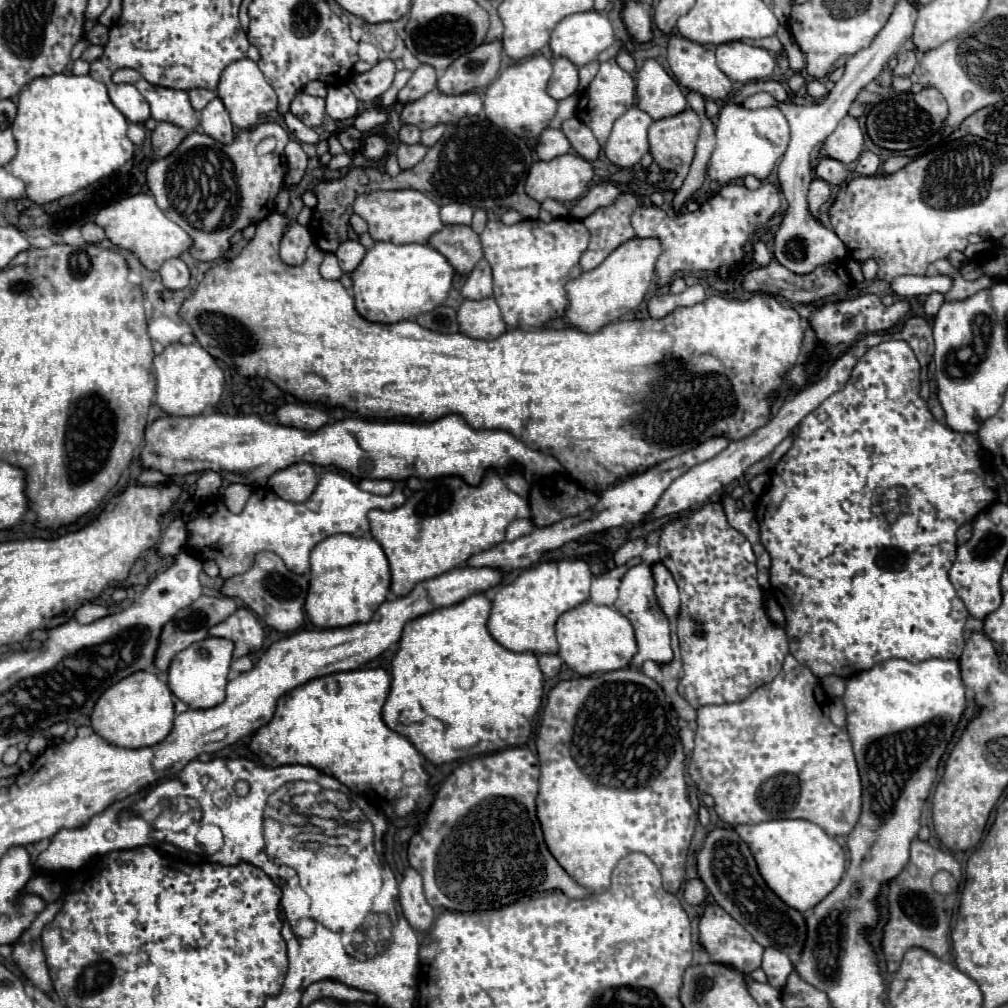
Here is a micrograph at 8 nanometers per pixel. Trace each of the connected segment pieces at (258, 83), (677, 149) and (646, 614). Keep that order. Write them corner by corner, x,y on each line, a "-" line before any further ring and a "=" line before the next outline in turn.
249,58
235,60
223,70
219,86
217,86
217,94
219,94
221,102
225,104
227,112
231,114
231,120
233,120
233,124
237,128
251,128
251,126
257,124
259,116
263,116
263,114
267,114
267,112
277,108
277,94
275,94
275,90
265,80
265,76
259,70
259,66
253,60
249,60
=
685,108
681,114
657,120
649,128
649,142
651,142
651,150
649,152
651,152
653,160
663,170
675,172
671,190
677,190
683,184
683,180
685,180
685,176
689,172
689,166
691,166
693,156
695,156
695,144
697,144
697,138
699,138
699,130
701,130
701,118
699,118
699,114
693,108
=
641,562
639,566
633,566
627,570
627,574
621,578
619,586
619,598
615,602
615,608
629,618
633,630
635,630
635,640
637,640
637,654
631,660
631,666
637,670
643,668
643,662
651,660
659,666
671,664
673,662
673,650
671,650
671,634
669,634
669,620
663,614
657,598
655,598
655,582
651,576
651,566
647,562

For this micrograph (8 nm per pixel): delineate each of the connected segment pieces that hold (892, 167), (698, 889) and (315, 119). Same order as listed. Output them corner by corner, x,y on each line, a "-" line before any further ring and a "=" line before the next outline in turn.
891,156
891,158
887,158
887,162
883,164
883,170
885,170
885,174
891,174
891,172
901,170
901,168
907,166
909,162
911,162
911,158
907,158
907,156
=
691,880
691,882
687,882
685,900
687,900
689,904
701,904
705,896
707,896
707,890
703,888
703,882
701,882
701,880
=
299,92
291,102
291,112
307,126
321,126
325,118
325,100

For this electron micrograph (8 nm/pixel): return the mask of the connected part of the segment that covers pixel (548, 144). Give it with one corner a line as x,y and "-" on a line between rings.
545,128
543,134
539,136
539,144
537,144
539,160
553,160
557,156
567,154
569,150
571,150
571,144
561,130

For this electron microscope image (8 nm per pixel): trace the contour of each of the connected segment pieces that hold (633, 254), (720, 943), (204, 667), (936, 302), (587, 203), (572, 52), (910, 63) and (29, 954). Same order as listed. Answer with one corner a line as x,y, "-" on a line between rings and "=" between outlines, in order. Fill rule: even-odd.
633,238
613,250
603,264
589,272
583,272
577,280
571,280
567,284
569,308
565,312
565,322
581,328
583,332
597,332
609,324
609,318
617,320
635,310
643,302
655,278
655,262
661,252
663,250
659,238
=
707,904
701,918
699,918
699,944
707,950
711,962
733,966
741,972
751,972
761,966
761,956
763,956
763,946
749,936
749,932
733,920
719,904
=
205,638
181,650
169,666
169,688
189,708
213,708
225,700
227,674
233,658
233,642
225,638
=
929,294
927,300
925,300
925,306
923,306
925,308
925,316
931,320
937,314
941,304
943,304
943,294
=
603,182
603,184
597,184
593,186
581,200
577,200
571,208
569,208
569,216
573,218
587,218
589,214
593,214
597,208
603,208
603,206
611,206
617,198
619,198
621,190
611,184
611,182
=
591,10
563,18
551,34
553,58
567,58
585,66
613,44
613,28
607,16
=
903,50
901,52
901,56
897,56
897,66
893,68
893,72
891,72
891,76
893,78
899,78
899,76
909,76
911,72
913,72
913,68
915,68
915,62
917,62
917,58
915,58
915,50
=
49,904
39,916
37,920
33,920
33,924
23,932
23,936
11,944
13,948
13,962
15,966
43,992
49,992
51,986
51,978
47,974
47,962
45,962
45,954
41,948
41,930
43,926
53,920
53,916
57,914
57,910
61,908
61,904

